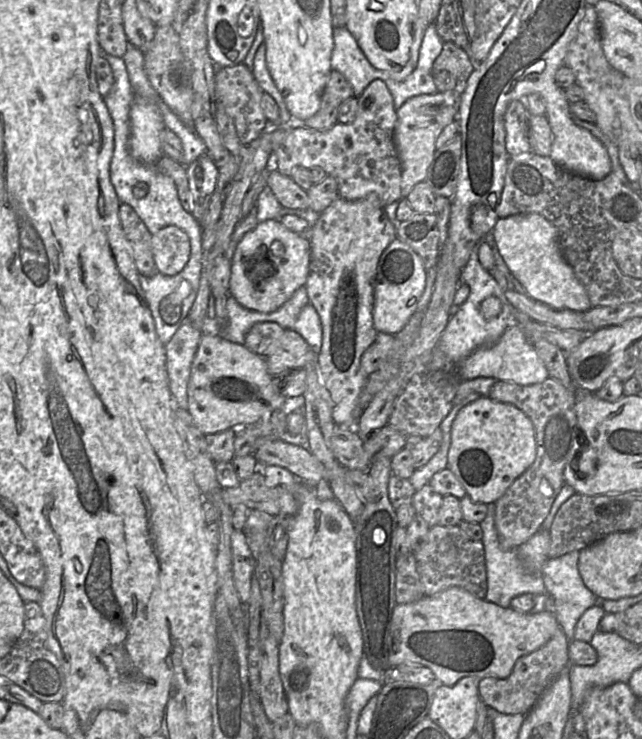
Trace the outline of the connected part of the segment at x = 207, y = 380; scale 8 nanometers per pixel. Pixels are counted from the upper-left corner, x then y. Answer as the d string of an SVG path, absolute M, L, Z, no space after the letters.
M204 332L191 365L188 383L188 408L194 423L204 435L230 428L246 427L258 422L275 410L280 410L287 398L276 387L275 377L267 368L266 359L249 350L244 344L232 343L216 332Z

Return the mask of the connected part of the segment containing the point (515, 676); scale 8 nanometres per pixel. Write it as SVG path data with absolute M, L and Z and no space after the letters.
M559 627L551 639L537 650L519 657L506 678L483 677L478 681L480 699L487 707L503 714L527 714L543 692L570 664L569 641L564 630Z

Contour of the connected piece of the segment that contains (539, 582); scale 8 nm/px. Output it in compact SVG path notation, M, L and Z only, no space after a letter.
M495 503L487 504L487 515L480 523L483 530L482 542L485 549L485 562L487 572L487 594L486 601L501 607L511 607L511 600L521 594L531 593L534 595L545 594L542 572L526 572L517 556L516 549L504 550L501 547L498 533L495 527Z

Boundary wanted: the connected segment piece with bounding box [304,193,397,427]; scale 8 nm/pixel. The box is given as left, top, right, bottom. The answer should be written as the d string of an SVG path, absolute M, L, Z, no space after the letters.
M374 193L356 201L337 198L320 213L312 226L312 236L309 239L311 260L304 287L310 303L315 307L321 320L323 339L321 351L317 355L317 363L322 382L333 402L333 420L339 427L354 427L360 416L360 397L367 381L360 370L361 357L378 334L373 324L377 266L384 250L396 238L396 224L389 220L384 206Z

